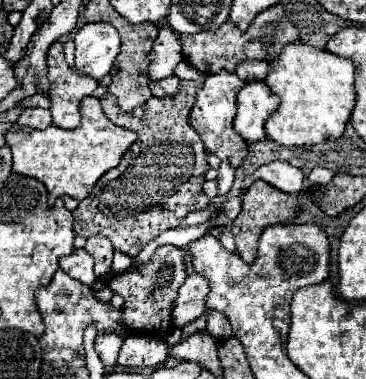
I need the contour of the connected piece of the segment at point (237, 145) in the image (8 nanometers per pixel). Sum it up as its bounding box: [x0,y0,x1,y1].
[190,70,248,168]

